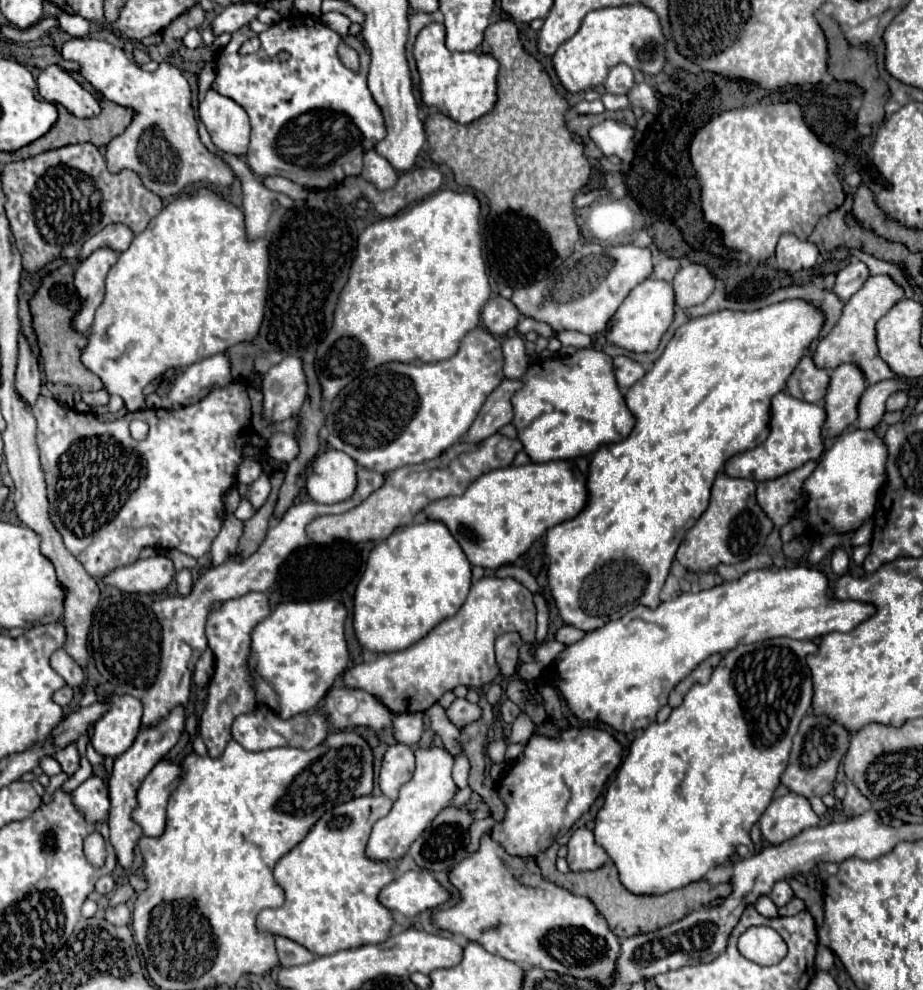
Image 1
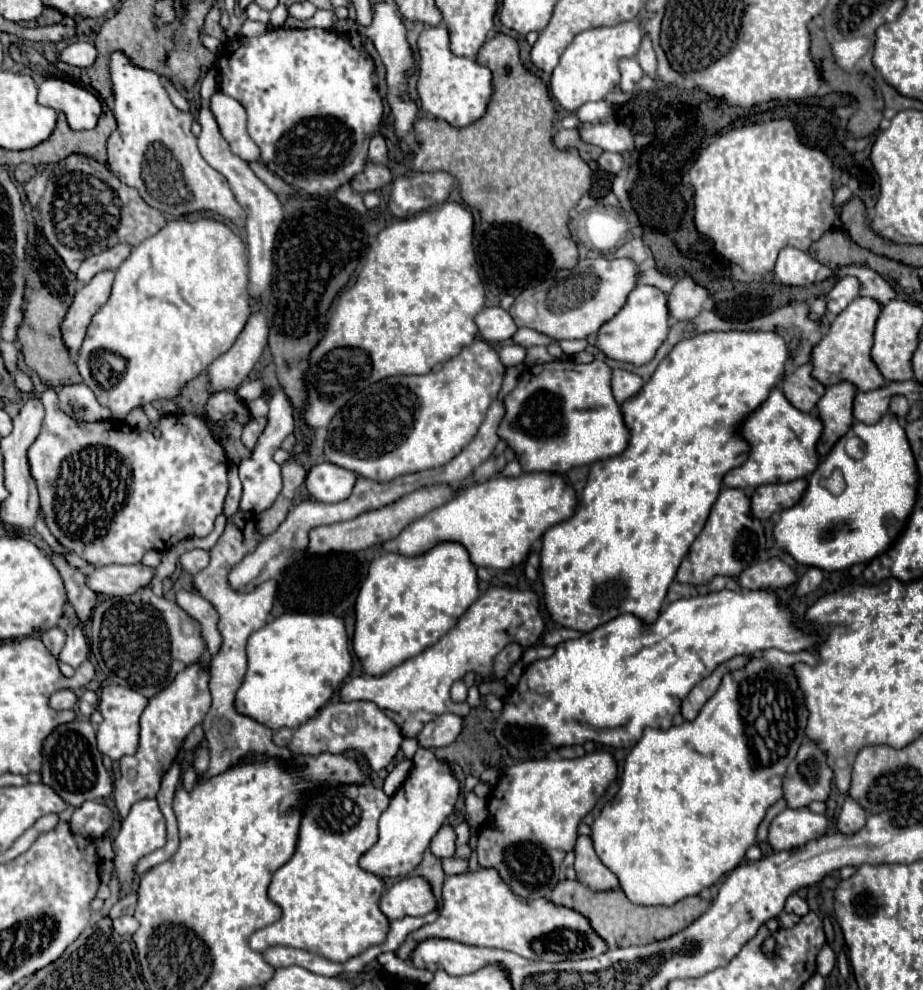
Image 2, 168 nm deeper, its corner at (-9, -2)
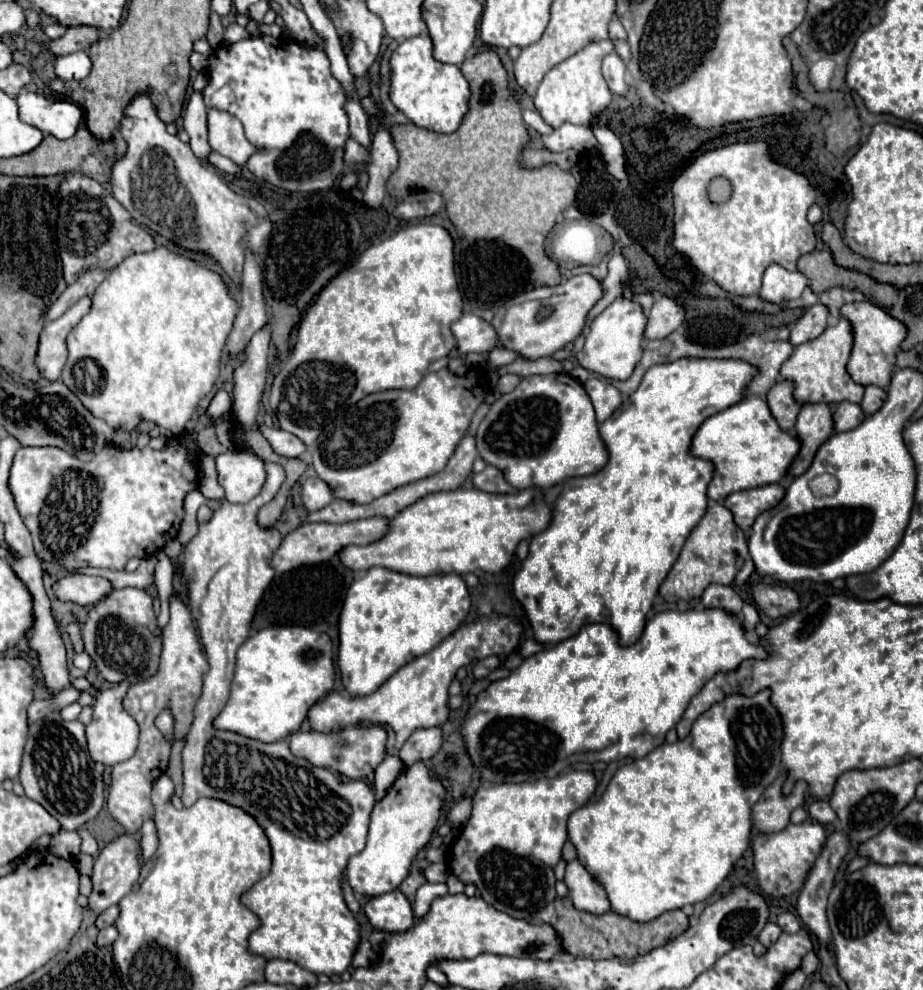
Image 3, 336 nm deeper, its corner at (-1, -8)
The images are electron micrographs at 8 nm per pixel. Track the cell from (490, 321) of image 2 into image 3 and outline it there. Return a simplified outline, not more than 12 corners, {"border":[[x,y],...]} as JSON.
{"border":[[462,314],[450,330],[460,354],[486,354],[496,346],[494,328]]}

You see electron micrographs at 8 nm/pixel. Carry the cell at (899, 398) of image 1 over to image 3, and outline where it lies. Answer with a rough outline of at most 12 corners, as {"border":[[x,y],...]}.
{"border":[[866,386],[860,408],[866,416],[874,414],[886,398],[878,386]]}

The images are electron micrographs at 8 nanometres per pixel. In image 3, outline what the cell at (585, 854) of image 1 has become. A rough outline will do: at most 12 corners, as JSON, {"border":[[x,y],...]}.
{"border":[[578,860],[568,862],[564,882],[578,910],[606,914],[604,888]]}

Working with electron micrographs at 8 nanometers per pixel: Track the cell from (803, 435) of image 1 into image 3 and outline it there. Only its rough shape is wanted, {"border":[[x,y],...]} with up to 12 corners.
{"border":[[752,394],[706,418],[690,454],[708,498],[784,478],[800,442]]}

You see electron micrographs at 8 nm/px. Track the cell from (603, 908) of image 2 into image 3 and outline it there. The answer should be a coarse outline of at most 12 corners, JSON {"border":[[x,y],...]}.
{"border":[[570,898],[534,914],[566,954],[626,958],[688,928],[682,910],[652,922],[584,914]]}

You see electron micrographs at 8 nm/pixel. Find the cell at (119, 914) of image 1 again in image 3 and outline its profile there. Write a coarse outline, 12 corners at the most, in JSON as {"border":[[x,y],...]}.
{"border":[[116,926],[100,930],[96,946],[114,944],[118,938]]}

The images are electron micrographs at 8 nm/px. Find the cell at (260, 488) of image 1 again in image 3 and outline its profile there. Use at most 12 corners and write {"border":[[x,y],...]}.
{"border":[[256,454],[216,456],[218,484],[230,502],[250,502],[264,484]]}

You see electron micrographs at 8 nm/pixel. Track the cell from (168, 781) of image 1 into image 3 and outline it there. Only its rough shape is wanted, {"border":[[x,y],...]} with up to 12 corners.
{"border":[[140,834],[104,846],[88,910],[118,904],[140,876]]}

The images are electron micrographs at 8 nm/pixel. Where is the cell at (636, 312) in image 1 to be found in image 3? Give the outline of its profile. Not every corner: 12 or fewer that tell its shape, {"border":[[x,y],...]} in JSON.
{"border":[[616,298],[590,324],[582,368],[626,380],[642,356],[646,314]]}

